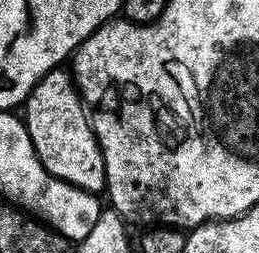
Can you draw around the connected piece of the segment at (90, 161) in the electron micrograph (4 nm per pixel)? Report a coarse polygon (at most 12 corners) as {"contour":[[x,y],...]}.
{"contour":[[73,76],[26,98],[40,163],[77,189],[106,188],[104,155]]}

